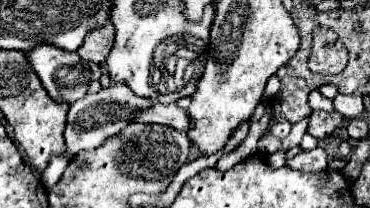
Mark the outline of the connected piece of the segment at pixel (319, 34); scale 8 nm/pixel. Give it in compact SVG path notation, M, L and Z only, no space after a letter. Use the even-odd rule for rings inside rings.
M316 28L312 36L314 36L314 42L308 58L308 68L320 74L342 72L348 64L348 50L338 40L336 32L332 32L330 28ZM330 42L334 42L334 46L328 46Z

